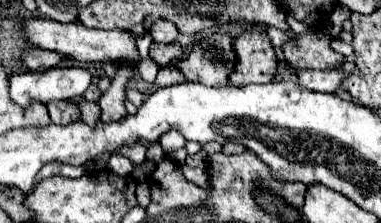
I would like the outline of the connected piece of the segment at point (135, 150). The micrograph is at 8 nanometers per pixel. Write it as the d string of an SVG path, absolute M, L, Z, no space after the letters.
M136 143L136 147L124 147L124 151L118 151L118 153L126 155L136 165L140 165L140 163L146 161L146 147L140 145L140 143Z

